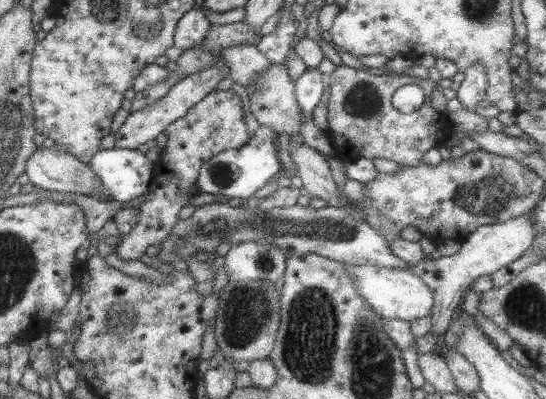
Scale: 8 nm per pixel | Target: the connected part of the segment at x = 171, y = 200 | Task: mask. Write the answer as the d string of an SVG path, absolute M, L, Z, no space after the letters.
M231 89L211 90L186 114L168 124L163 131L166 142L160 147L159 159L154 164L155 174L152 175L148 196L144 196L144 203L138 207L136 226L128 234L122 235L122 241L115 248L117 257L126 261L136 260L148 246L161 243L179 220L180 208L200 194L196 178L202 163L224 149L240 148L248 140L246 130L240 99Z

